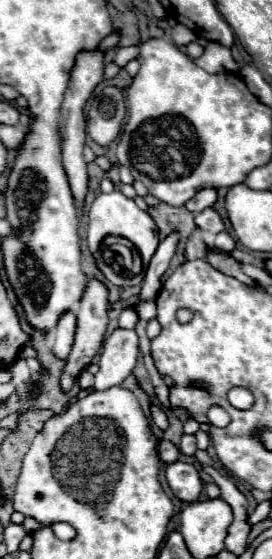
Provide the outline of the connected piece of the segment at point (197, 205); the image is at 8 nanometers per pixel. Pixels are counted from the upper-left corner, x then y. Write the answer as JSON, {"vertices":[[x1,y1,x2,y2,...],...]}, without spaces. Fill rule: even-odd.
{"vertices":[[207,188,207,190,197,192,197,196,195,196,193,200,189,200,189,204,185,204,185,206,187,206,191,212,199,214,199,212,203,212,205,208,211,208,215,202,217,202,217,190]]}

